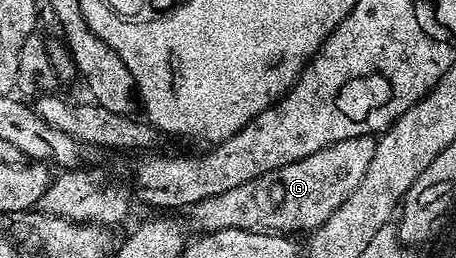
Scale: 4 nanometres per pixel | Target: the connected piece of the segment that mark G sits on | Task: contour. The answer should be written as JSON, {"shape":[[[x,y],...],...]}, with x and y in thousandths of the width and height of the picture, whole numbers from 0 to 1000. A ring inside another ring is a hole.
{"shape":[[[822,527],[750,543],[695,581],[695,597],[678,597],[678,612],[660,612],[660,628],[616,643],[529,721],[511,721],[511,736],[493,736],[493,752],[467,752],[467,767],[450,767],[417,806],[425,895],[436,907],[476,891],[680,903],[706,876],[713,845],[783,736],[792,690],[800,690],[800,659],[809,659],[809,628],[818,628],[825,554]]]}

